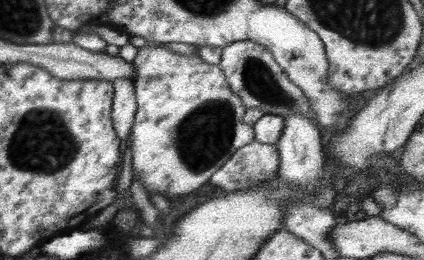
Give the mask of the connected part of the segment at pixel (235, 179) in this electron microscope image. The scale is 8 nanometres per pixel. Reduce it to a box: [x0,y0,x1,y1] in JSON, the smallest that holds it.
[210,141,278,192]

